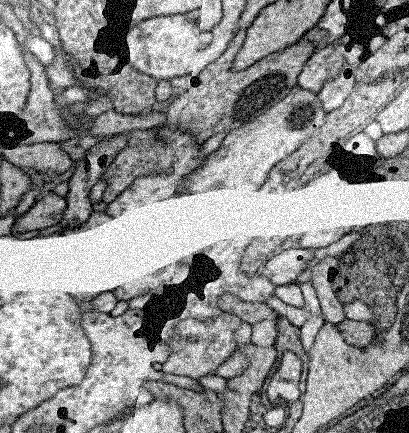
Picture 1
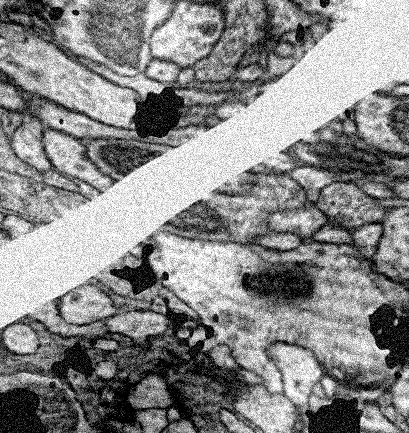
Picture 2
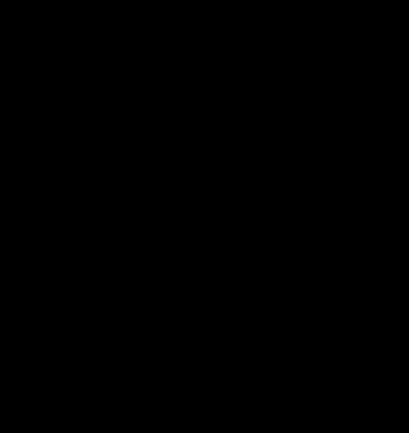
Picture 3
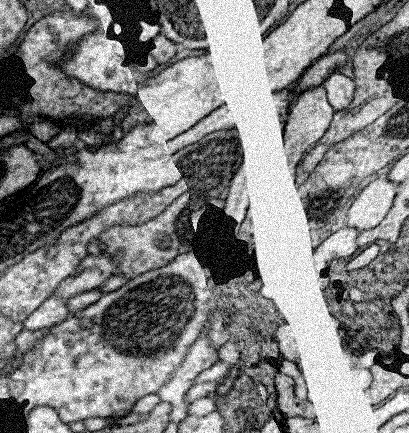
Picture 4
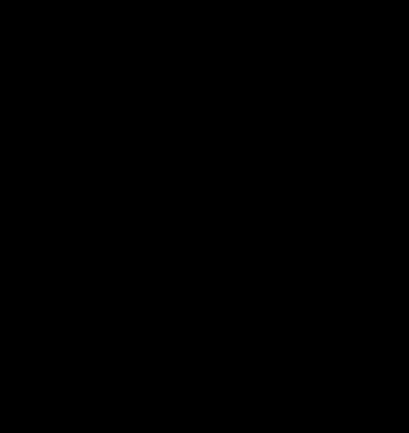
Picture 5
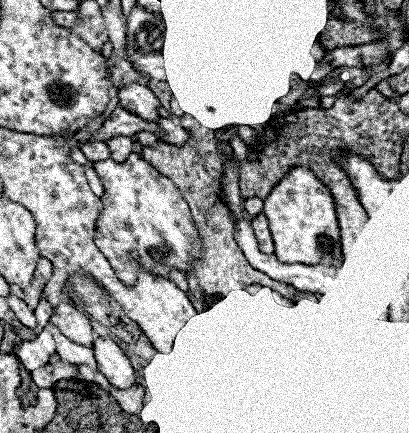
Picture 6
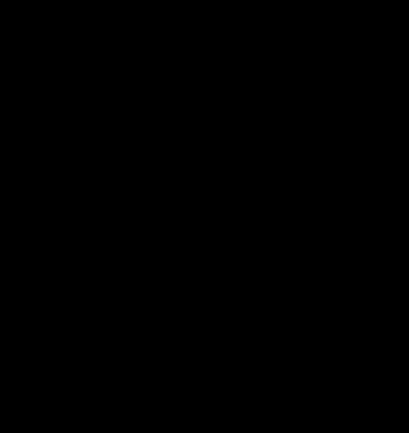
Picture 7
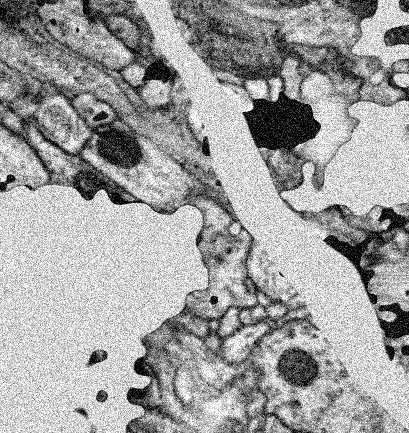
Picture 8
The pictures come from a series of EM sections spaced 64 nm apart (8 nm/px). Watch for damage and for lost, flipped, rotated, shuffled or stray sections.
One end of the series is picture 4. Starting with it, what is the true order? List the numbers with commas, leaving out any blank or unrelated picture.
4, 2, 1, 6, 8

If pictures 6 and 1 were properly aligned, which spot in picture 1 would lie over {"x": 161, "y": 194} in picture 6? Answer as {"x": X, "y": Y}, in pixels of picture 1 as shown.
{"x": 144, "y": 186}

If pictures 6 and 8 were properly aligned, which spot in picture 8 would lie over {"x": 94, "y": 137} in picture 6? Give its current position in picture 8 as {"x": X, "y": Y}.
{"x": 256, "y": 331}

